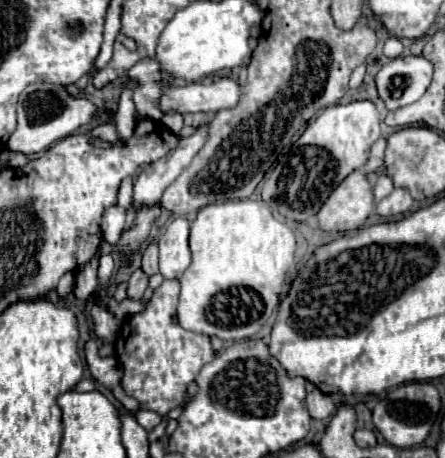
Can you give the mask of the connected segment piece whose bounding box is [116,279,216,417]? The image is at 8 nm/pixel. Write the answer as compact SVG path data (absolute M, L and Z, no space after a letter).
M164 281L152 295L152 301L146 305L146 309L142 313L132 315L130 319L130 335L126 337L126 345L124 349L116 349L118 361L124 369L124 377L122 377L122 387L124 391L134 397L140 403L140 409L148 409L148 411L156 411L162 417L170 411L180 407L186 387L194 381L194 377L200 373L200 369L210 363L216 357L216 351L210 343L208 335L198 335L192 331L182 329L174 317L176 317L176 305L178 305L178 295L180 295L180 283L174 281Z

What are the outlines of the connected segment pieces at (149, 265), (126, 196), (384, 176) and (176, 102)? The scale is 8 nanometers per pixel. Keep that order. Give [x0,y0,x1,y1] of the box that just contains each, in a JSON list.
[[142,243,158,277],[118,177,132,207],[374,171,394,203],[158,79,240,113]]

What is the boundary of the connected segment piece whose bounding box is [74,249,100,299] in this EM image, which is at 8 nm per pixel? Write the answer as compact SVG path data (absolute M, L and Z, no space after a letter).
M100 249L96 251L96 255L84 265L84 269L76 275L76 287L74 293L80 299L88 299L88 295L96 289L98 285L98 257L100 257Z

